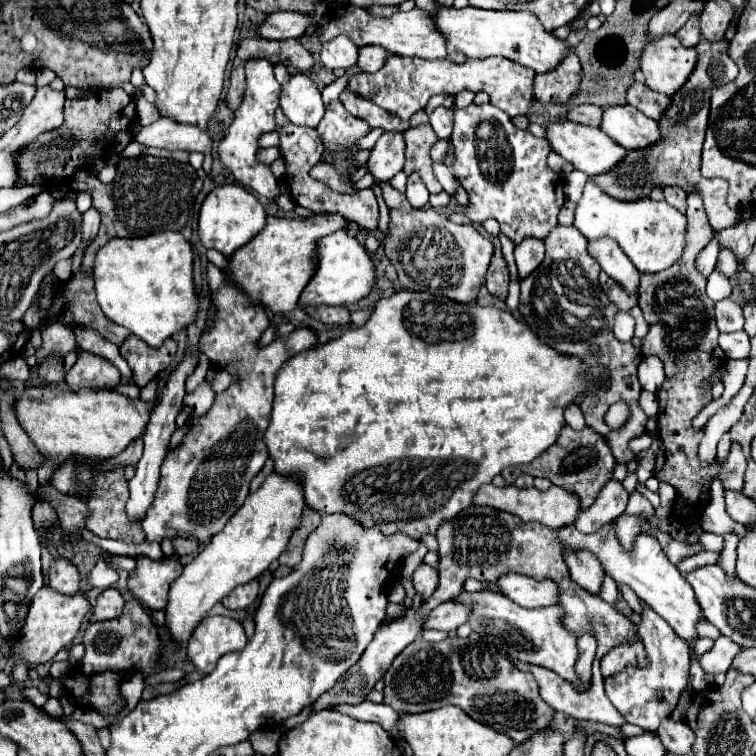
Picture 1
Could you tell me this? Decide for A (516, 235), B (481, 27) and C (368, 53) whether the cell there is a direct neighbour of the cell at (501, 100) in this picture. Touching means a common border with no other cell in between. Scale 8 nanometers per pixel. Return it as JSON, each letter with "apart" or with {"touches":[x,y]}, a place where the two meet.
{"A":{"touches":[501,109]},"B":{"touches":[506,58]},"C":{"touches":[379,69]}}

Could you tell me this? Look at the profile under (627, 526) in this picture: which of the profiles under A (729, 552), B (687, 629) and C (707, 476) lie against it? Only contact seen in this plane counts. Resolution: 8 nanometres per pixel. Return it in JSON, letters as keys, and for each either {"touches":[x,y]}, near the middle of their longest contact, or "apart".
{"A":"apart","B":{"touches":[621,545]},"C":"apart"}

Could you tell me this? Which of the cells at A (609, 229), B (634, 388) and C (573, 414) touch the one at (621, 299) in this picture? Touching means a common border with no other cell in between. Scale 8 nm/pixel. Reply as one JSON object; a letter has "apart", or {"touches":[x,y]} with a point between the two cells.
{"A":"apart","B":{"touches":[606,294]},"C":"apart"}

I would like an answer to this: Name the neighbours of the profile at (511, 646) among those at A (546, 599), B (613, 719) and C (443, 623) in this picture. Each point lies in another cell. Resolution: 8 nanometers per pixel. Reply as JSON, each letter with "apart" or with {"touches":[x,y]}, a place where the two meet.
{"A":{"touches":[526,606]},"B":{"touches":[566,681]},"C":{"touches":[468,605]}}

